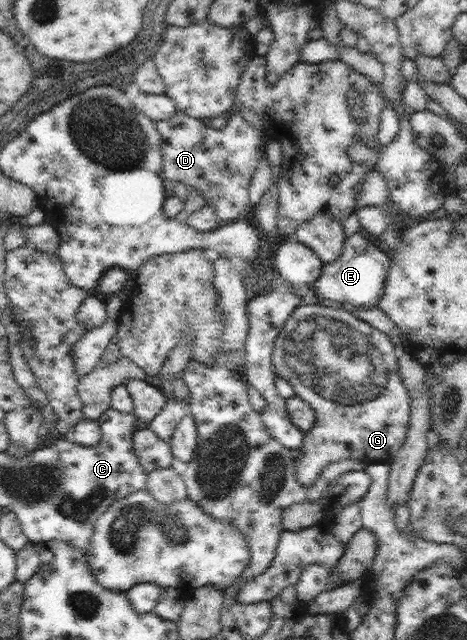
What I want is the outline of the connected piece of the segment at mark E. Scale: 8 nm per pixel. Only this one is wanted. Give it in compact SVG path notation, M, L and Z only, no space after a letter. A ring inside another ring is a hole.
M358 231L346 238L343 253L335 261L324 264L321 276L311 284L311 289L316 291L319 299L331 299L368 310L377 306L383 297L391 262L392 258L388 252L377 248Z

